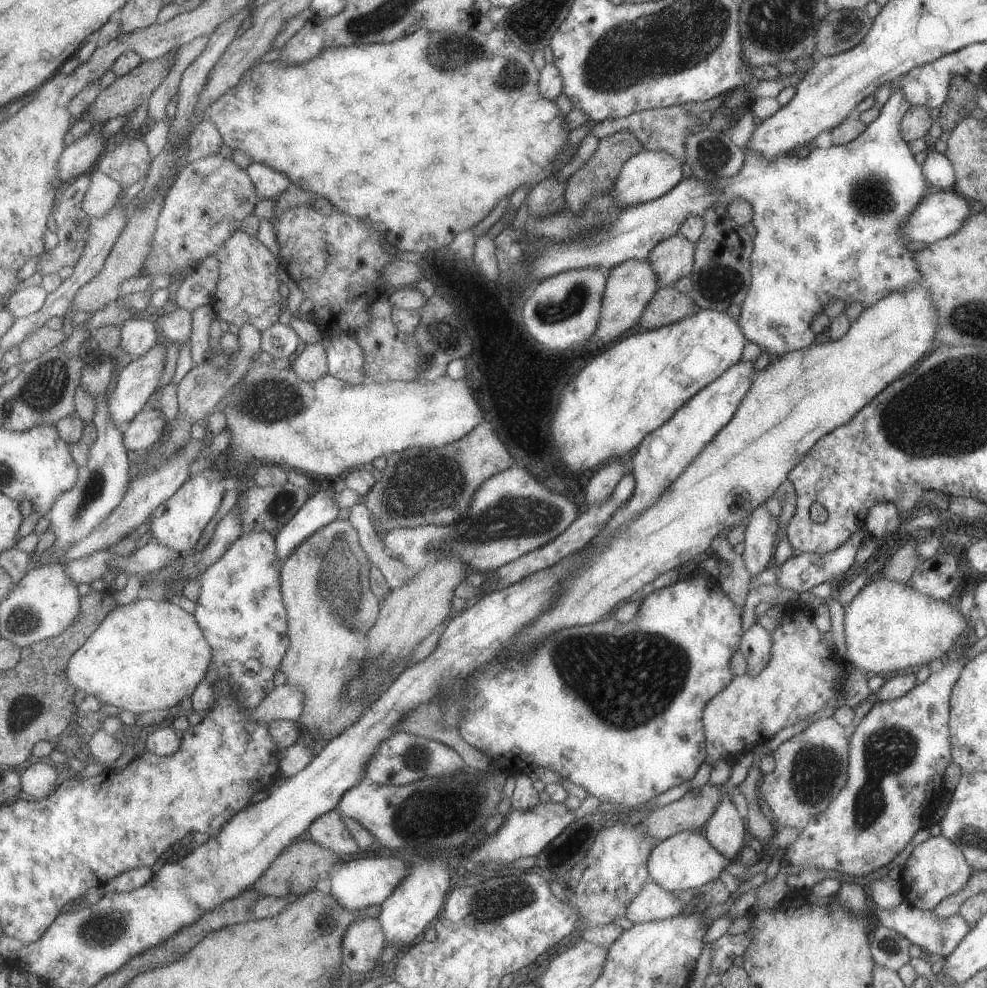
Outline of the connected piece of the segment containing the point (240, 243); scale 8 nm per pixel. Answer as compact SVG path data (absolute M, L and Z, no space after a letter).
M243 229L237 230L233 238L229 238L225 246L221 246L216 256L220 260L221 272L211 308L219 318L228 324L237 325L240 329L251 324L265 332L275 326L283 312L283 299L279 292L279 286L282 284L279 280L279 267L283 266L277 256L259 238L247 234Z

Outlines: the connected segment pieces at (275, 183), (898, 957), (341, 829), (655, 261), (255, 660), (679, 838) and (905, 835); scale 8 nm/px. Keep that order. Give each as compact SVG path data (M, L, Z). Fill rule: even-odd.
M251 163L247 168L260 200L276 201L291 186L291 178L267 164Z
M881 925L871 930L869 938L870 954L875 965L896 972L910 960L908 948L911 944L897 932Z
M339 809L321 815L321 818L313 821L308 832L315 842L331 848L335 854L340 856L351 856L351 854L357 854L362 849L347 828L344 816Z
M679 233L651 248L647 262L651 264L651 270L657 277L657 289L671 287L679 277L690 274L694 261L694 248L695 245Z
M253 532L244 534L217 560L209 570L201 574L199 581L201 595L196 603L196 618L204 630L205 638L213 647L213 662L204 680L195 689L192 702L195 712L213 712L216 706L217 684L221 680L233 682L233 690L237 698L241 698L241 706L249 709L259 708L265 698L277 688L275 672L281 671L285 656L289 654L291 638L289 638L288 607L284 606L284 594L281 584L281 569L284 561L277 556L276 535L270 532Z
M700 830L680 831L655 843L648 858L647 870L650 880L665 891L675 894L712 884L727 863L727 860L709 845Z
M963 646L960 653L953 653L949 657L943 659L943 667L937 671L931 671L929 676L921 684L917 684L914 688L911 688L904 696L898 697L891 701L876 701L871 709L865 714L865 717L857 724L855 731L848 737L848 760L846 769L845 785L839 793L829 802L829 805L821 813L815 814L806 824L798 831L796 840L789 844L789 847L785 849L784 860L781 862L781 866L784 862L788 862L789 868L787 873L793 877L797 873L804 870L834 870L837 873L846 873L853 877L864 877L883 865L887 865L893 861L894 857L900 853L903 848L912 840L918 829L926 827L929 823L930 817L935 812L935 809L940 806L942 802L944 792L946 791L944 784L945 767L949 762L952 762L950 758L950 743L948 732L948 717L949 706L948 701L950 698L953 684L957 681L957 678L961 675L962 667L964 666L964 659L966 658L966 652L971 646ZM904 780L909 784L910 790L903 790L899 786L899 782Z

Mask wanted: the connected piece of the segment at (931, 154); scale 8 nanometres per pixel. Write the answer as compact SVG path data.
M929 150L921 164L923 176L932 191L947 191L953 189L955 177L954 170L944 154Z

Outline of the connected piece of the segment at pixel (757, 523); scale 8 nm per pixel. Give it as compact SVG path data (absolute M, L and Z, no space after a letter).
M759 502L759 506L749 514L748 522L744 524L743 553L740 555L745 571L750 578L757 577L762 571L769 568L769 560L772 558L775 544L780 533L776 518L770 515L765 502Z

